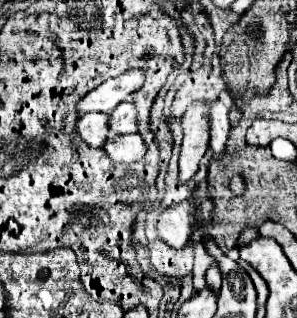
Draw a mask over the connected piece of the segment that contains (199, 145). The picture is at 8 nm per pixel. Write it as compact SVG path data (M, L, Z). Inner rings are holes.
M207 104L189 106L181 118L183 142L179 152L179 182L189 182L197 168L199 160L209 148L209 128L207 128Z

